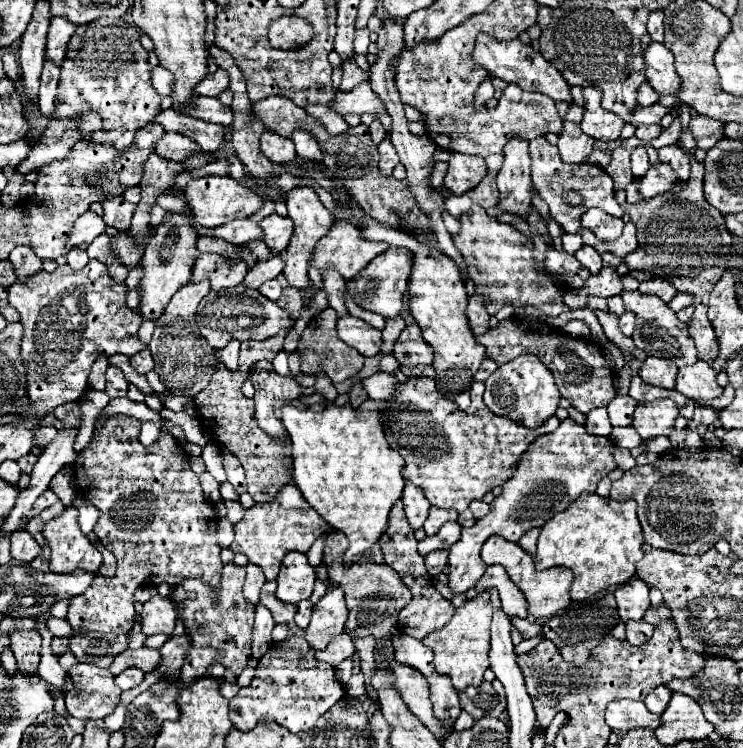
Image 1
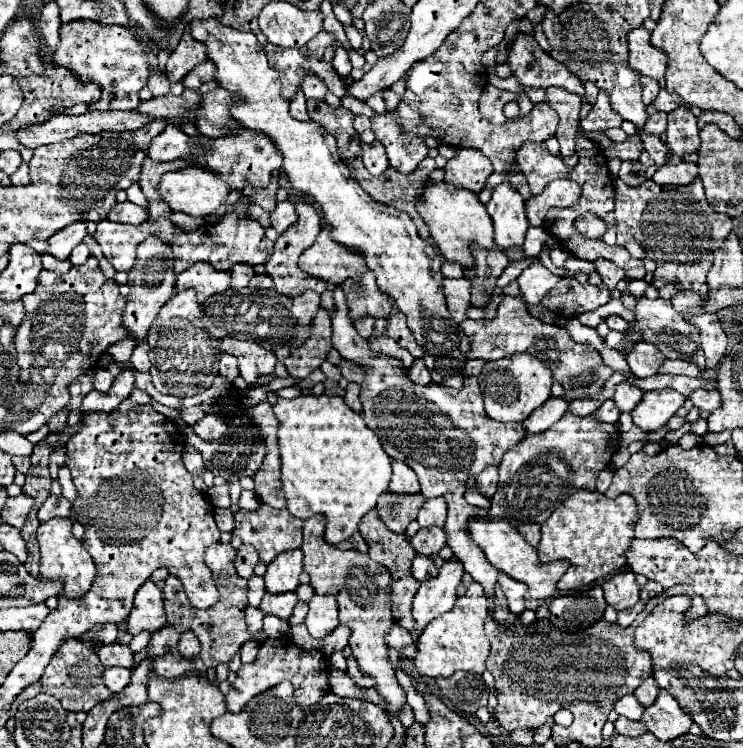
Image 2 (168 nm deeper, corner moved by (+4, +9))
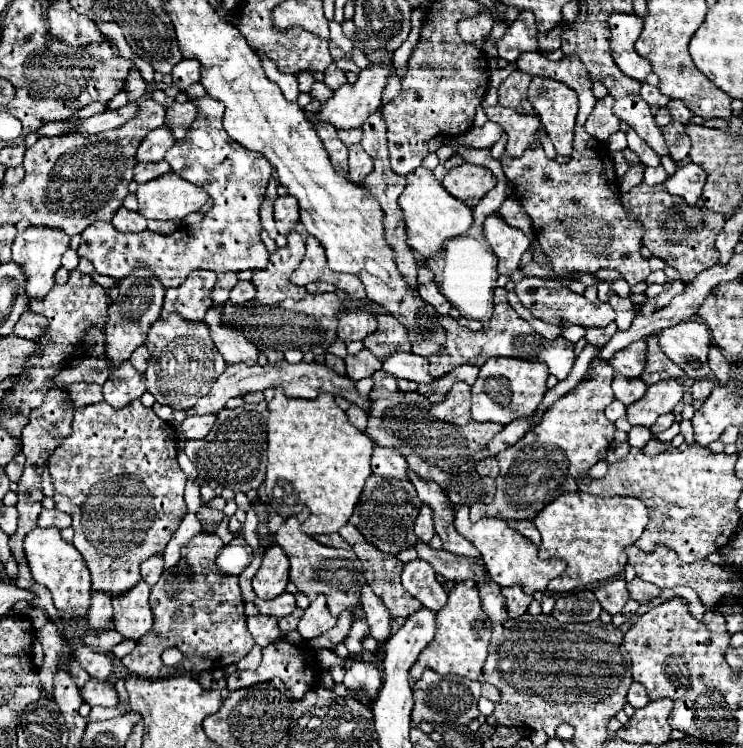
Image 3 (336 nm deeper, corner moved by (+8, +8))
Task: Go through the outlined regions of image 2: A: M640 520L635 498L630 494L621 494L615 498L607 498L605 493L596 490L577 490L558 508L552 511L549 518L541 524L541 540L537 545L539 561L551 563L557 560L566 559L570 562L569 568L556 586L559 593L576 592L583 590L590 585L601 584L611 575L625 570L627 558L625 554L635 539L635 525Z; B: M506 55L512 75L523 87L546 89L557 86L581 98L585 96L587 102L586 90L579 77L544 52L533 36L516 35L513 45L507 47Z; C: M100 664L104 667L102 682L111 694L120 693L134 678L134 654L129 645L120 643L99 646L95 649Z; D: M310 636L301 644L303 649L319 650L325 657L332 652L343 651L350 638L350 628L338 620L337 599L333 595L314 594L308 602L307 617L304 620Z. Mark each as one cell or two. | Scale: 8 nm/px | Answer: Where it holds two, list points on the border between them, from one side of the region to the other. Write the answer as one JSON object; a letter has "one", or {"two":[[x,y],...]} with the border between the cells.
{"A":"one","B":"one","C":{"two":[[104,668],[119,666],[131,669]]},"D":{"two":[[339,622],[327,635],[313,638]]}}

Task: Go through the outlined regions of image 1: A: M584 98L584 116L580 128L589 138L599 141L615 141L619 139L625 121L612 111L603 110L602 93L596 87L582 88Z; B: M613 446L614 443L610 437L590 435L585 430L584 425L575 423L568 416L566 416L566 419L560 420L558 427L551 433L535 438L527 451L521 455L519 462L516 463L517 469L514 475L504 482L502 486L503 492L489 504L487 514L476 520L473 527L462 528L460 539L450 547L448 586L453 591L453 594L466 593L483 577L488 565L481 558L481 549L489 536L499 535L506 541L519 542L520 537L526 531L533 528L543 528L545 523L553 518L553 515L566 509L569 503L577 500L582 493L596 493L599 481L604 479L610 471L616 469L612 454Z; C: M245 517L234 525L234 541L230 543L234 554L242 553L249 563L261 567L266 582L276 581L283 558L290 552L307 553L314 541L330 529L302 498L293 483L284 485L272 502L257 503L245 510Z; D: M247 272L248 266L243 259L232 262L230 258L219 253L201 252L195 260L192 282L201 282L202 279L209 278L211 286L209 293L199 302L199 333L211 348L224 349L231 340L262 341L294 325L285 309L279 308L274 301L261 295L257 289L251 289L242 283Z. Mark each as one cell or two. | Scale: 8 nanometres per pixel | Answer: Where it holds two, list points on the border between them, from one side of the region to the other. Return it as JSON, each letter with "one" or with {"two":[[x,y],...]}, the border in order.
{"A":"one","B":"one","C":"one","D":{"two":[[241,282],[226,289],[211,290]]}}

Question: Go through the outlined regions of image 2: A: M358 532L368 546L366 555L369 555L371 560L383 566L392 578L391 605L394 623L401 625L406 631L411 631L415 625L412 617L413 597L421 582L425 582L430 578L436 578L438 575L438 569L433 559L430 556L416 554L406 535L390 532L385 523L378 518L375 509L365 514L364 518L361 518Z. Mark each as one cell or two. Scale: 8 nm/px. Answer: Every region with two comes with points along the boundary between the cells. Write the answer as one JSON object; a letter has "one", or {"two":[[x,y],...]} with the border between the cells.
{"A":{"two":[[416,554],[410,564],[410,573],[420,582]]}}

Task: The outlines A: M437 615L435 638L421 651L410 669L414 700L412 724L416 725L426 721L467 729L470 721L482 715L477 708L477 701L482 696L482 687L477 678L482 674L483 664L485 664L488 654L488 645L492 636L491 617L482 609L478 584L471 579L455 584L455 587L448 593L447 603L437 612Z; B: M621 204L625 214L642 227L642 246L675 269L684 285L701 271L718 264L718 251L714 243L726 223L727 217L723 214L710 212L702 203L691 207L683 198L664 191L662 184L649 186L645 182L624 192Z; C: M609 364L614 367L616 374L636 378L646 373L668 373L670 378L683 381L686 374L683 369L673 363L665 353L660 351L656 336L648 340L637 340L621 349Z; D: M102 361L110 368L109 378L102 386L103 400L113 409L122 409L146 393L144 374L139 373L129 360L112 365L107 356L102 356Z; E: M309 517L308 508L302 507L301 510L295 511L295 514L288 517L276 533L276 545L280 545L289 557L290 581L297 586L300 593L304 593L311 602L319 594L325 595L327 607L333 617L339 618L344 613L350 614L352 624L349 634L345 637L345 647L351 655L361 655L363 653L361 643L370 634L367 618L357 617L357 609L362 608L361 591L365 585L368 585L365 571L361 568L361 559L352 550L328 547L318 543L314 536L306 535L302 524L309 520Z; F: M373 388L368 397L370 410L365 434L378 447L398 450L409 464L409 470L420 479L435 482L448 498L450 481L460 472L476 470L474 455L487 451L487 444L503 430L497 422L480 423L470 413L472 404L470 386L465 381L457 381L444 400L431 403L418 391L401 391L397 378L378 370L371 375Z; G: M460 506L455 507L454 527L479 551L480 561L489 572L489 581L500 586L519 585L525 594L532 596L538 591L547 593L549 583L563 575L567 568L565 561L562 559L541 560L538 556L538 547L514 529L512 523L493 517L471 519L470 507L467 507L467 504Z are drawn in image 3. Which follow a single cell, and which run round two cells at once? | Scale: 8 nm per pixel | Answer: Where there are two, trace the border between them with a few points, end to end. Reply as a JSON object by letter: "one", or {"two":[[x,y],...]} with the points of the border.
{"A":{"two":[[476,680],[456,674],[441,674],[432,668],[427,668],[418,679],[411,681]]},"B":"one","C":{"two":[[647,340],[646,356],[645,371]]},"D":"one","E":"one","F":"one","G":"one"}

